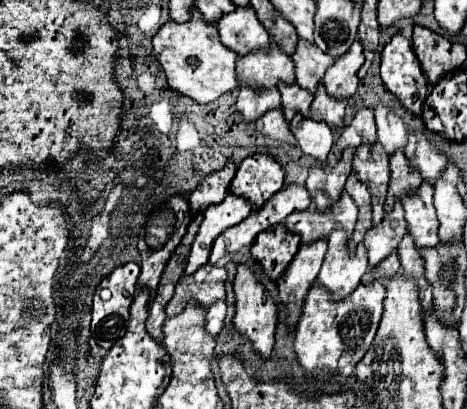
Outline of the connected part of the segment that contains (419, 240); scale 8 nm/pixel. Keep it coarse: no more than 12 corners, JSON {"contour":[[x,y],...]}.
{"contour":[[420,184],[404,198],[406,230],[414,246],[438,246],[434,188]]}

